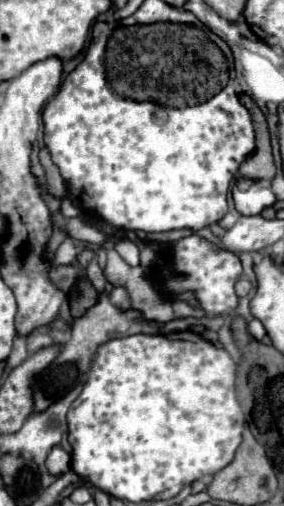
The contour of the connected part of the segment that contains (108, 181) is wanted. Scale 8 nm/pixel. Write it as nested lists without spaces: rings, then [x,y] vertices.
[[[97,21],[92,27],[92,41],[81,65],[67,75],[59,93],[49,99],[43,109],[45,145],[51,151],[55,165],[69,185],[69,195],[81,207],[97,211],[107,223],[131,231],[199,231],[217,223],[227,213],[227,191],[239,165],[255,149],[255,131],[249,111],[239,101],[239,95],[229,83],[215,97],[193,107],[162,107],[151,101],[135,101],[119,97],[105,69],[105,49],[112,27]]]

